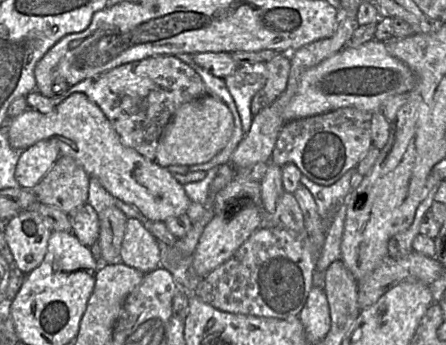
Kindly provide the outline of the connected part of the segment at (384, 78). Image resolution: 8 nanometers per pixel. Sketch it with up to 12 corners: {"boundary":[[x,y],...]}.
{"boundary":[[372,39],[303,73],[285,123],[343,107],[373,114],[413,71]]}

